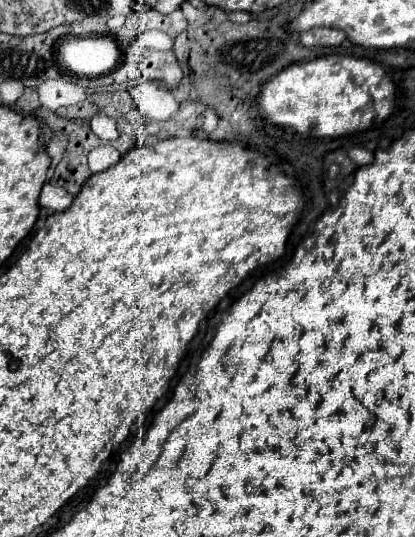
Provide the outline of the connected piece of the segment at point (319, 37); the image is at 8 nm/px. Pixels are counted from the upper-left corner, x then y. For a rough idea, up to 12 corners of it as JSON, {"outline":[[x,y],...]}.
{"outline":[[311,28],[301,34],[303,46],[339,46],[345,32]]}

